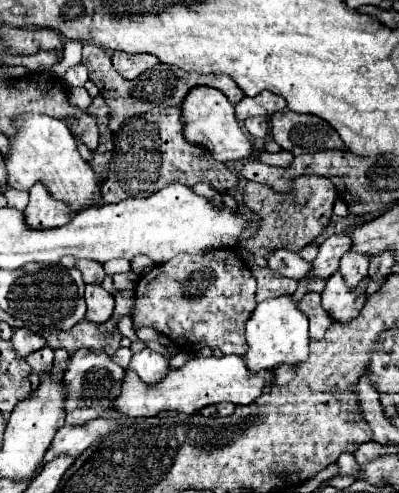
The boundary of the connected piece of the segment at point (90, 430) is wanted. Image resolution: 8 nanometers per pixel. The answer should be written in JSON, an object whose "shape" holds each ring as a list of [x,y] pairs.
{"shape":[[[92,419],[84,425],[64,425],[54,441],[48,447],[48,453],[44,455],[44,461],[38,465],[34,477],[44,469],[44,465],[48,461],[52,461],[58,455],[70,455],[70,457],[78,457],[84,449],[88,449],[92,443],[96,443],[100,437],[112,433],[118,427],[116,421],[108,421],[108,419]]]}

